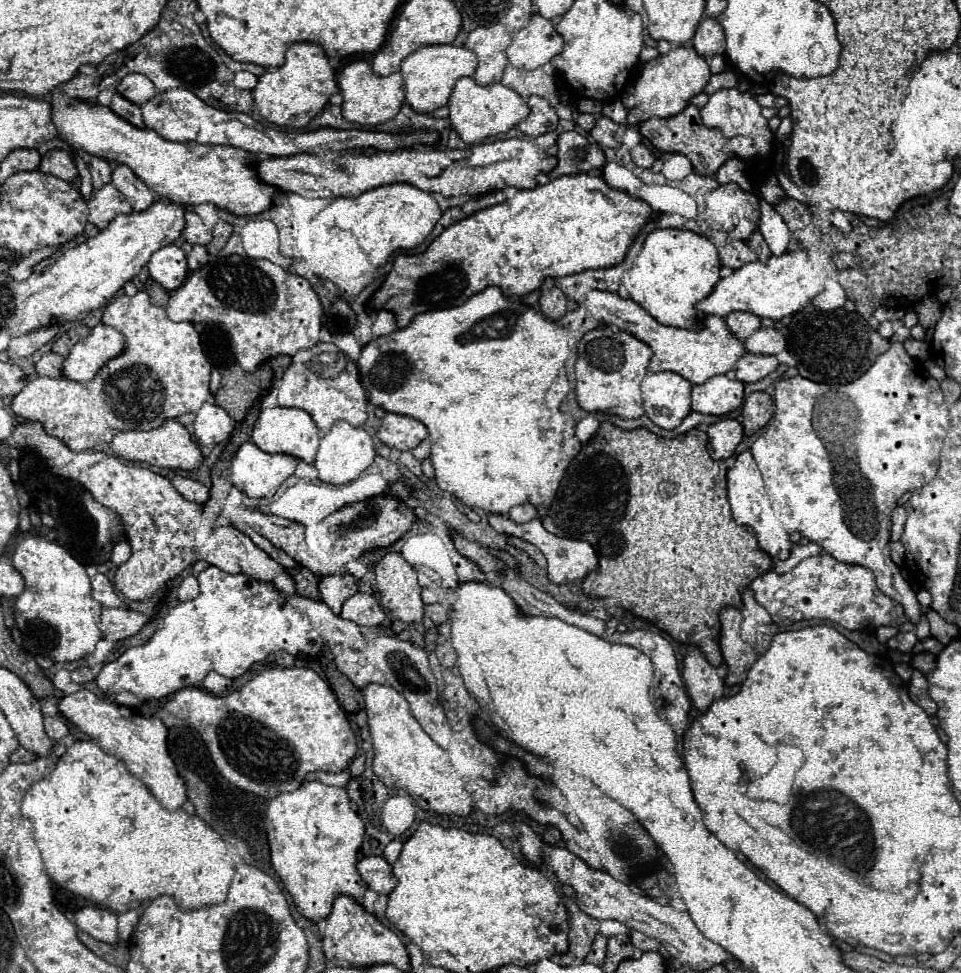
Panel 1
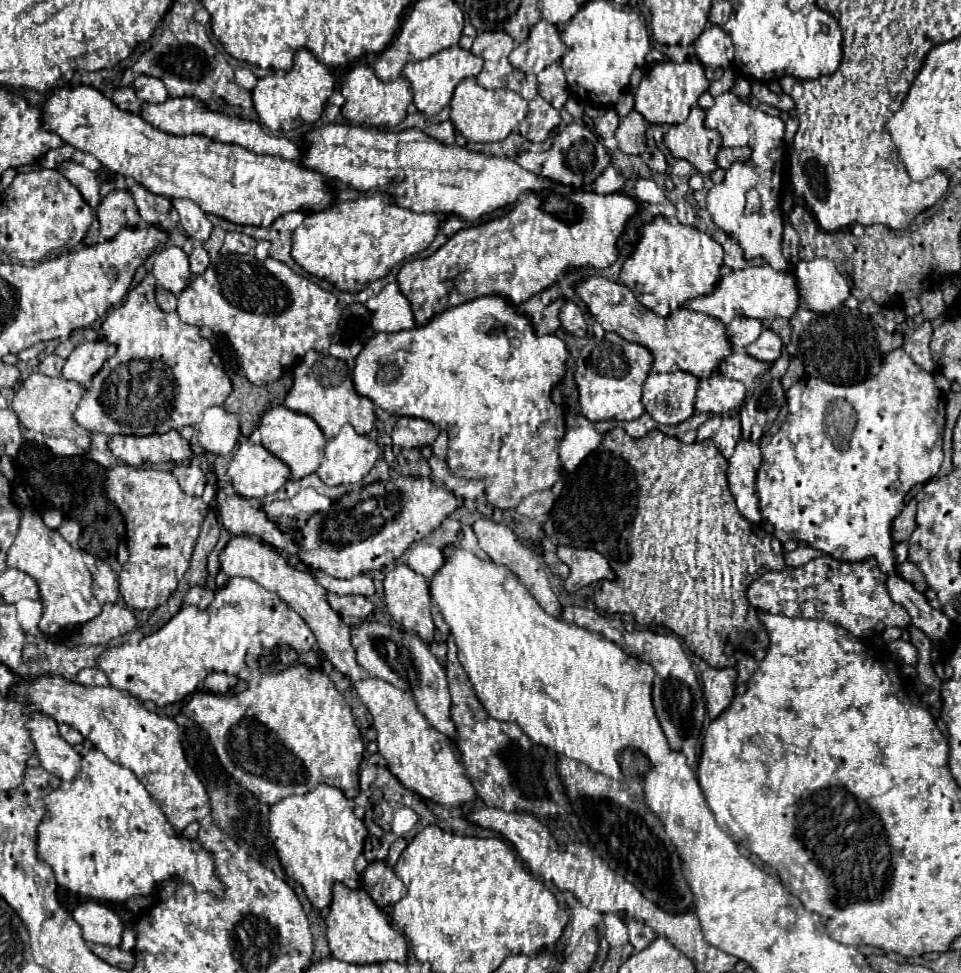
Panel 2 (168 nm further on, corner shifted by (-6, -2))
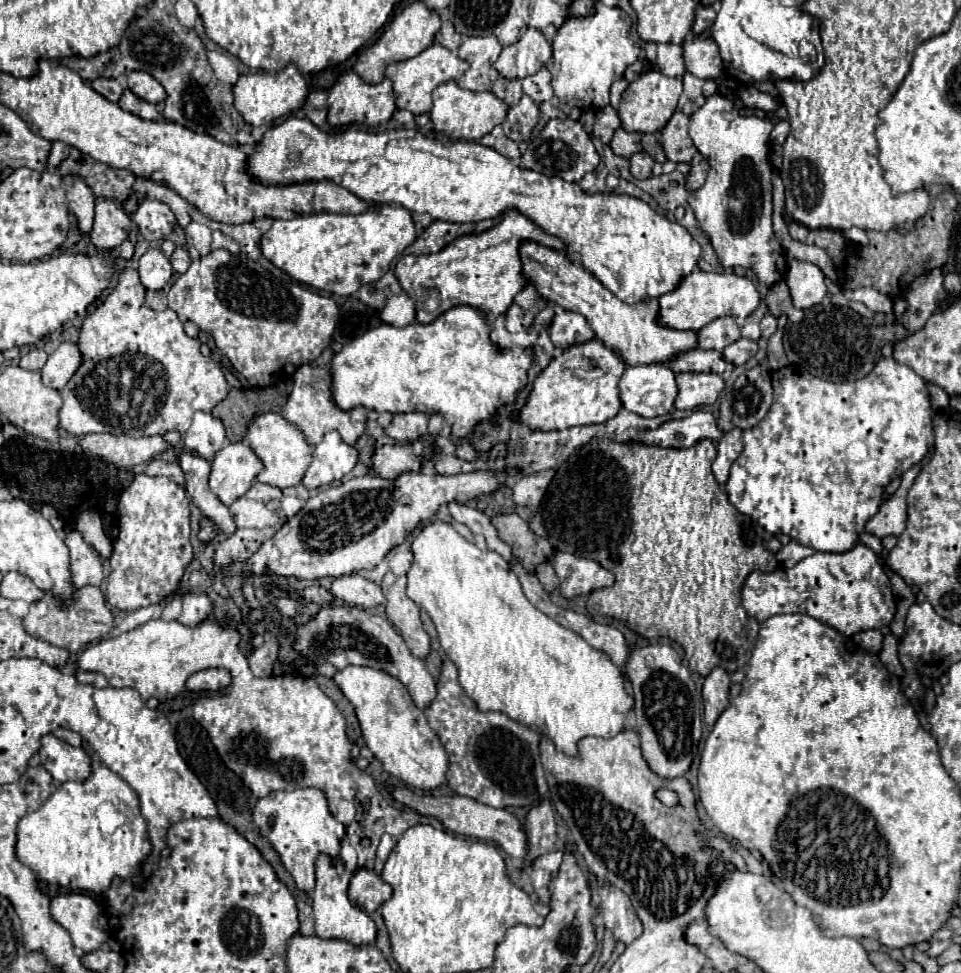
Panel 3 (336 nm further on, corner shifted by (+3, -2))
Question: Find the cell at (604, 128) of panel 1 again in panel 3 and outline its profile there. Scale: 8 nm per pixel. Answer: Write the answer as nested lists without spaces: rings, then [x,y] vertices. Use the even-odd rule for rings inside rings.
[[[619,128],[611,140],[611,150],[617,154],[617,156],[623,156],[623,158],[631,158],[633,154],[641,152],[641,134],[637,132],[625,132],[623,128]]]

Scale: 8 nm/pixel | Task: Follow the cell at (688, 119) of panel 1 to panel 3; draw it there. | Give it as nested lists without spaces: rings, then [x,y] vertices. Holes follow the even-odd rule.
[[[675,112],[661,130],[661,144],[667,160],[689,162],[695,156],[697,148],[693,148],[693,142],[689,140],[687,126],[689,126],[689,116],[685,116],[683,112]]]

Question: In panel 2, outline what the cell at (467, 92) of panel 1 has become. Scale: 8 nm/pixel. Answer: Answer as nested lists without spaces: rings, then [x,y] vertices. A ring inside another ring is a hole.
[[[474,78],[462,80],[450,98],[450,120],[454,128],[468,142],[500,142],[528,116],[528,106],[524,100],[506,88],[488,90],[476,84]]]

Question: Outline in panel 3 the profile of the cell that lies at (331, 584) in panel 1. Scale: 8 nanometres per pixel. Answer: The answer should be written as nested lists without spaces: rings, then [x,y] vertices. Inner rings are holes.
[[[359,574],[337,578],[331,586],[331,592],[335,598],[359,608],[375,608],[379,604],[385,604],[381,586],[377,586],[367,578],[361,578]]]

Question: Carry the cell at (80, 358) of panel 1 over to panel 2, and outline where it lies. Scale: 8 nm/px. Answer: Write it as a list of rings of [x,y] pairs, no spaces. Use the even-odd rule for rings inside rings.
[[[94,340],[94,342],[82,342],[78,344],[70,356],[64,360],[60,378],[64,380],[74,380],[76,384],[86,384],[92,374],[100,370],[100,366],[116,352],[114,346]]]

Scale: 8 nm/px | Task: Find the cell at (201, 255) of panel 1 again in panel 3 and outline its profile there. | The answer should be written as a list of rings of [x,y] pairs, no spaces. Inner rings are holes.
[[[175,248],[175,252],[169,256],[169,262],[173,266],[173,272],[181,274],[181,272],[185,272],[189,268],[191,258],[189,258],[189,252],[185,248]]]

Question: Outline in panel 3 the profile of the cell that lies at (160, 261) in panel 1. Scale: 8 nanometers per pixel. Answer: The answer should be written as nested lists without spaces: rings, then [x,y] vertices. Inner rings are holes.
[[[147,250],[139,258],[139,278],[145,290],[163,290],[173,276],[169,258],[161,250]]]

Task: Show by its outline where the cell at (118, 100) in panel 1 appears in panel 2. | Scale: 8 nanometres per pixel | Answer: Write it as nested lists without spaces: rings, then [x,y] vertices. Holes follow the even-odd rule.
[[[130,86],[126,88],[116,88],[114,94],[112,94],[112,102],[122,108],[122,110],[128,110],[128,112],[134,112],[134,114],[140,114],[140,100],[136,98],[134,90]]]

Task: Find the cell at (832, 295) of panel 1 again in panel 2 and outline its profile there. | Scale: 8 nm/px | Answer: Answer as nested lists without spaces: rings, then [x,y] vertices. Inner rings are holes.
[[[804,262],[796,264],[794,272],[802,302],[814,312],[832,312],[850,296],[850,288],[832,262]]]

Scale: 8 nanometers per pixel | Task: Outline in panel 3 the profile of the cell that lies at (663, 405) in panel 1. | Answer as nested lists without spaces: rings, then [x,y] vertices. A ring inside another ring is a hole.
[[[665,364],[629,366],[619,380],[619,398],[623,408],[645,418],[667,414],[677,398],[675,374]]]

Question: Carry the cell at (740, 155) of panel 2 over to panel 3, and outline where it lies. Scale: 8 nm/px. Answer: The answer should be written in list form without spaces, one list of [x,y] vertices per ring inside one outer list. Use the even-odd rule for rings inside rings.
[[[695,154],[691,160],[691,170],[685,176],[685,188],[687,192],[693,192],[697,188],[701,188],[701,184],[705,182],[705,176],[709,172],[709,164],[705,164],[705,158],[701,154]]]

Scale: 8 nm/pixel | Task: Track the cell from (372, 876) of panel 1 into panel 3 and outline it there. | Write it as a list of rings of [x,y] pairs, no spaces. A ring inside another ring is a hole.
[[[359,868],[349,882],[349,900],[363,912],[375,912],[393,894],[393,888],[385,884],[373,870]]]

